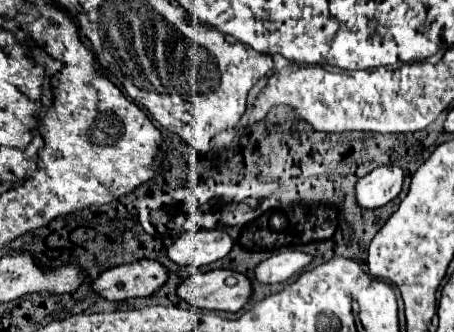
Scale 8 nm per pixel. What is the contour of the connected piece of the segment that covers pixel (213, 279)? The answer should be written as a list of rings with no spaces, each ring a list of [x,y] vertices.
[[[217,269],[189,277],[179,285],[177,295],[199,309],[237,313],[251,299],[251,291],[251,281],[243,273]]]

